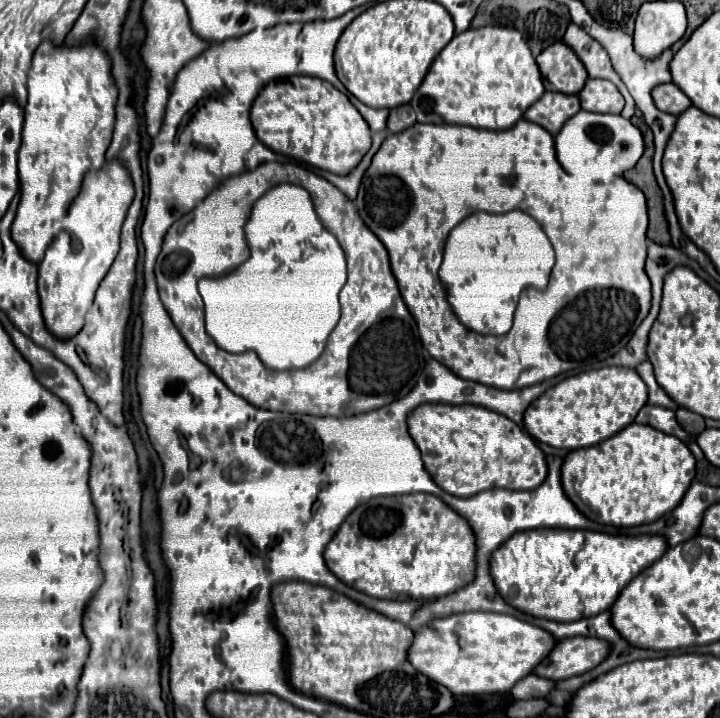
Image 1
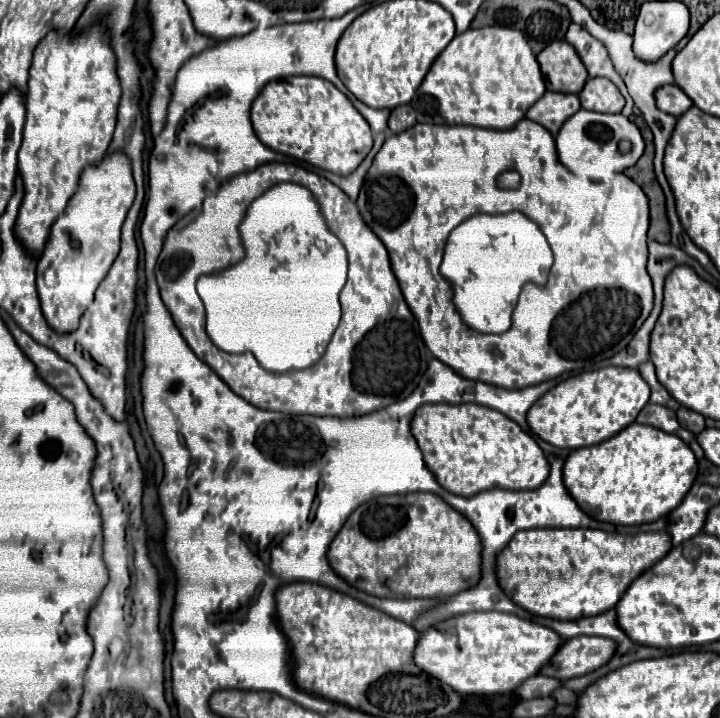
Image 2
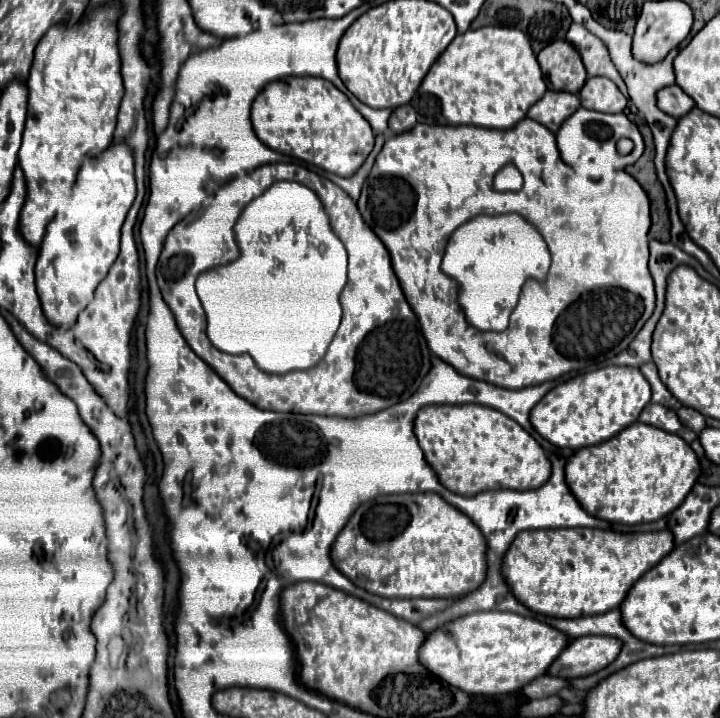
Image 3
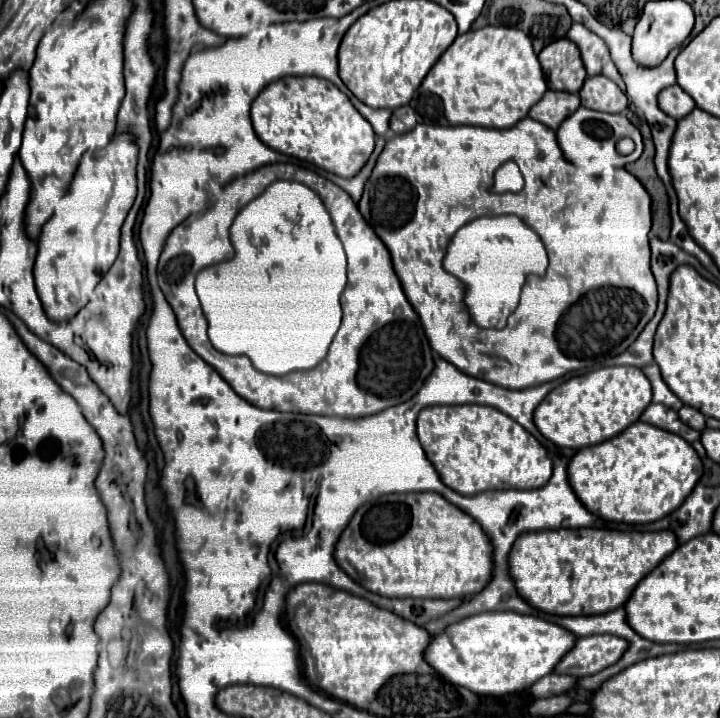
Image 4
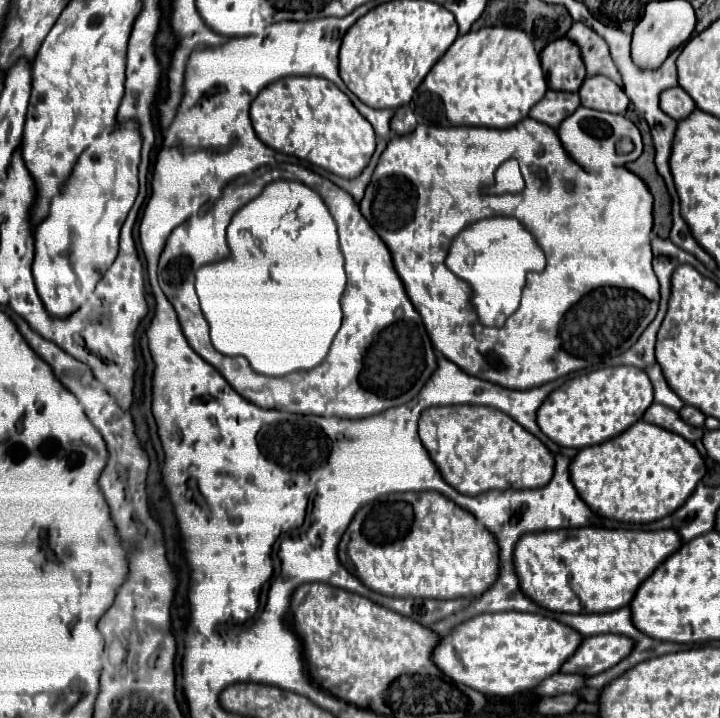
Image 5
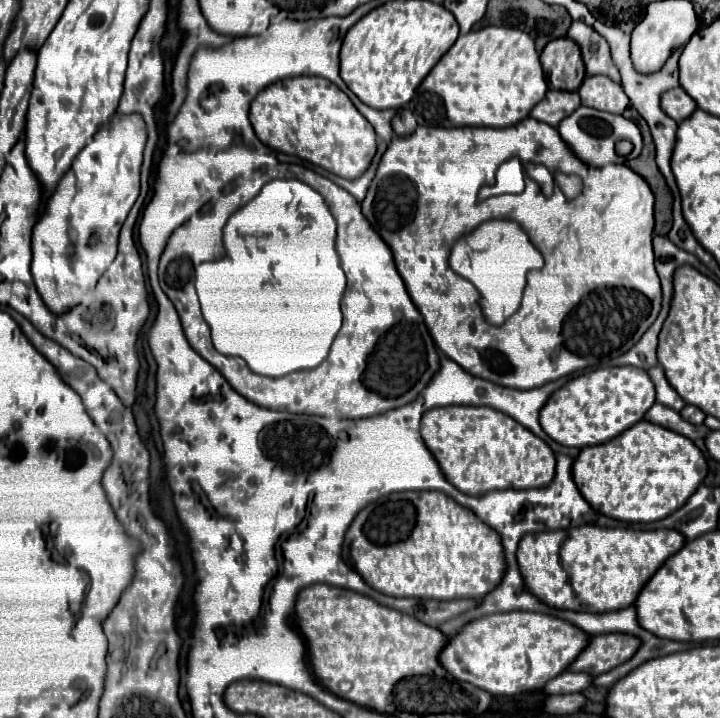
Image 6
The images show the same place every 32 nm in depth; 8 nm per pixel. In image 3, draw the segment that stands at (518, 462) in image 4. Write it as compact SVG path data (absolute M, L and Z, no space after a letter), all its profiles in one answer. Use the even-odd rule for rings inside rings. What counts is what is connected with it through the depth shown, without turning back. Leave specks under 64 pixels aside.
M480 404L422 406L414 434L440 484L454 494L474 496L482 490L532 490L550 476L550 462L540 444L506 414Z

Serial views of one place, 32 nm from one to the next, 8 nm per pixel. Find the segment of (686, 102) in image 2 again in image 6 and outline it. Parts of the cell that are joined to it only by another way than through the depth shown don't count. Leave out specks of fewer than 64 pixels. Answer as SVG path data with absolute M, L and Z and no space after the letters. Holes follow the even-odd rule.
M672 88L672 90L664 92L662 100L660 100L660 106L676 122L686 120L696 110L696 102L682 88Z

